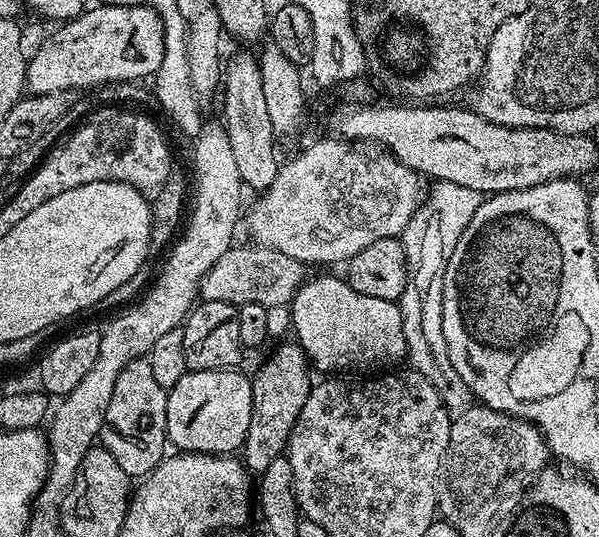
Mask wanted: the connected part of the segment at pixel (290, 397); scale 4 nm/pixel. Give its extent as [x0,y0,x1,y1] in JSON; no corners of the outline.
[242,340,312,474]

